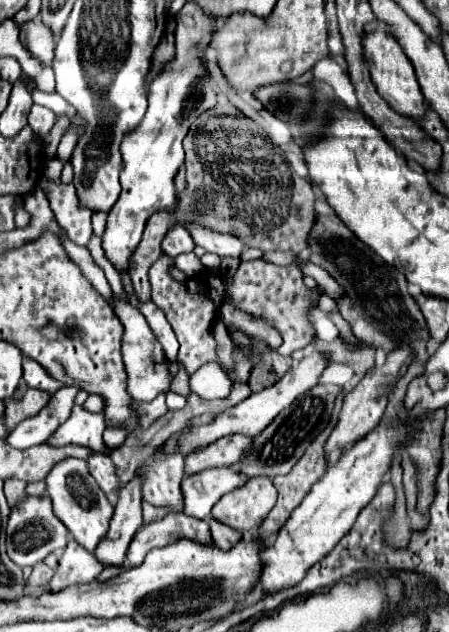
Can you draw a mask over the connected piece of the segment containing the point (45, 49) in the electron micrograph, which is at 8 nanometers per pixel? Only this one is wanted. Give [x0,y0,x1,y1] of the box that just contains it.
[20,21,56,67]

